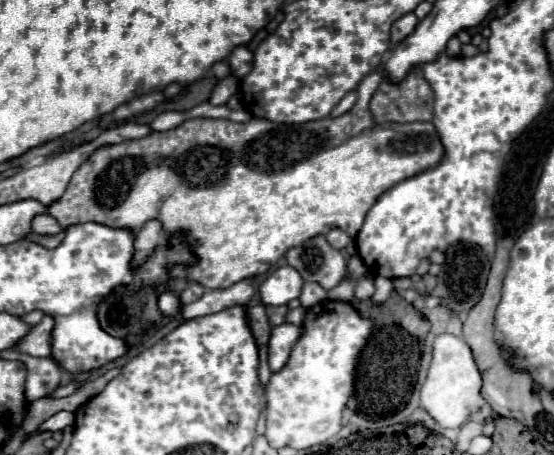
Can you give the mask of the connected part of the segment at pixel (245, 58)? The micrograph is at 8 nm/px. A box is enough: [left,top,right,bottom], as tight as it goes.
[228,46,254,78]

